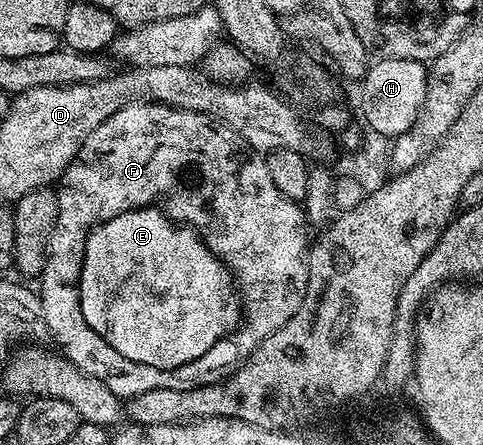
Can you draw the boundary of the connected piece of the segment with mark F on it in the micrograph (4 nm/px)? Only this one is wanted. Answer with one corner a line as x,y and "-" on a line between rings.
137,100
106,118
83,141
77,156
59,179
57,193
57,224
47,241
47,259
37,282
41,319
47,325
52,340
59,345
58,353
86,374
105,372
105,366
115,366
117,352
115,348
105,344
105,340
97,336
97,332
93,332
89,324
85,324
79,303
79,273
85,240
100,222
107,222
125,210
152,205
156,201
154,198
167,194
165,213
168,218
198,230
199,234
207,234
207,222
211,222
211,245
208,248
214,253
217,250
227,250
227,246
223,246
223,238
219,238
219,234
227,234
223,226
235,226
235,222
251,222
251,226
255,226
255,222
275,222
275,206
279,195
277,184
273,184
273,179
269,176
264,155
252,150
236,130
216,122
208,114
178,110
161,102
142,100

